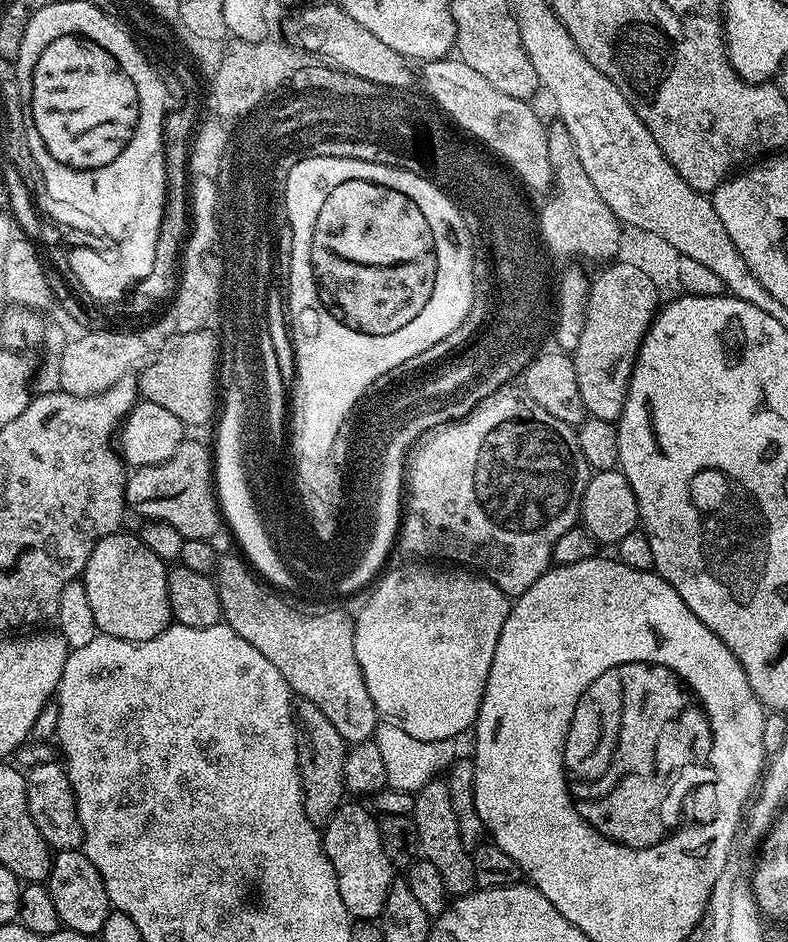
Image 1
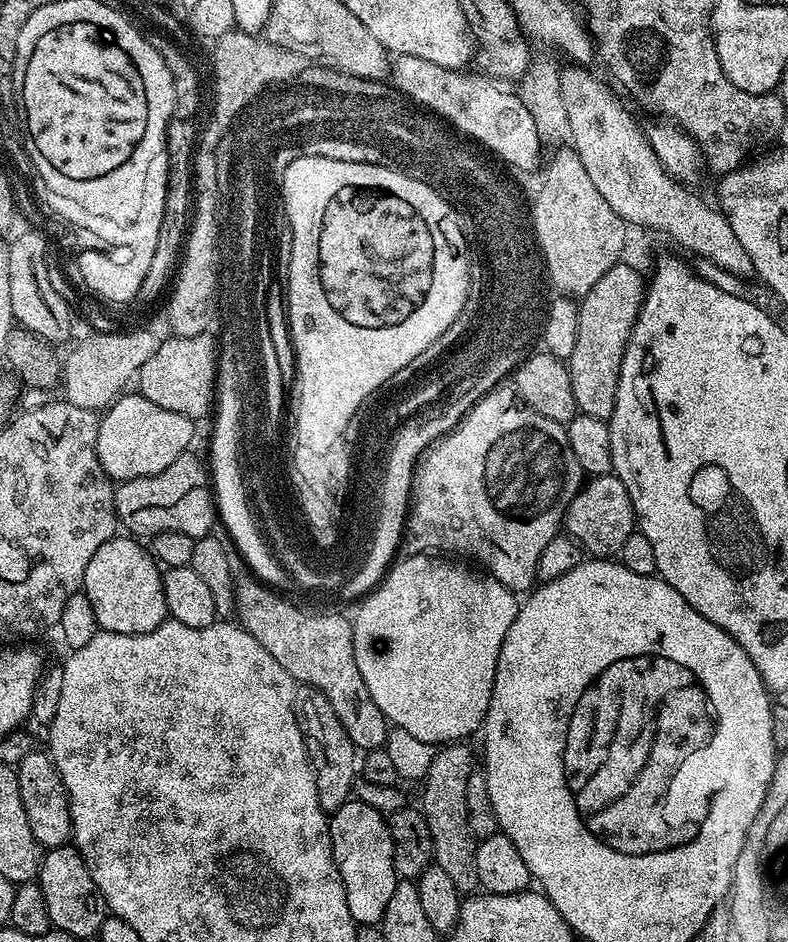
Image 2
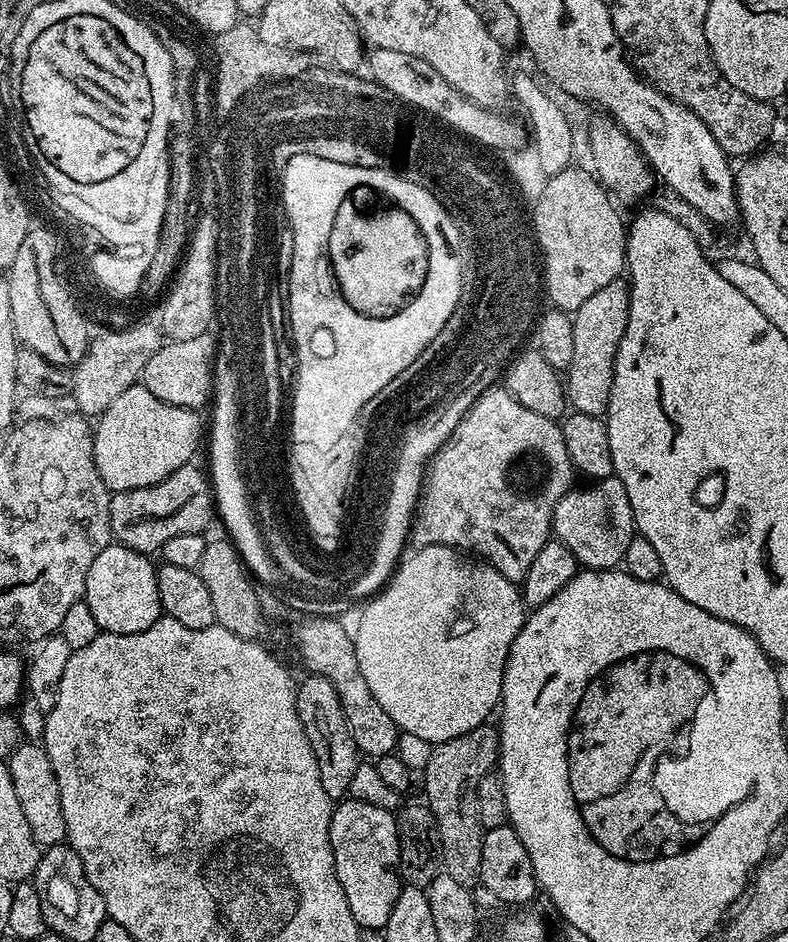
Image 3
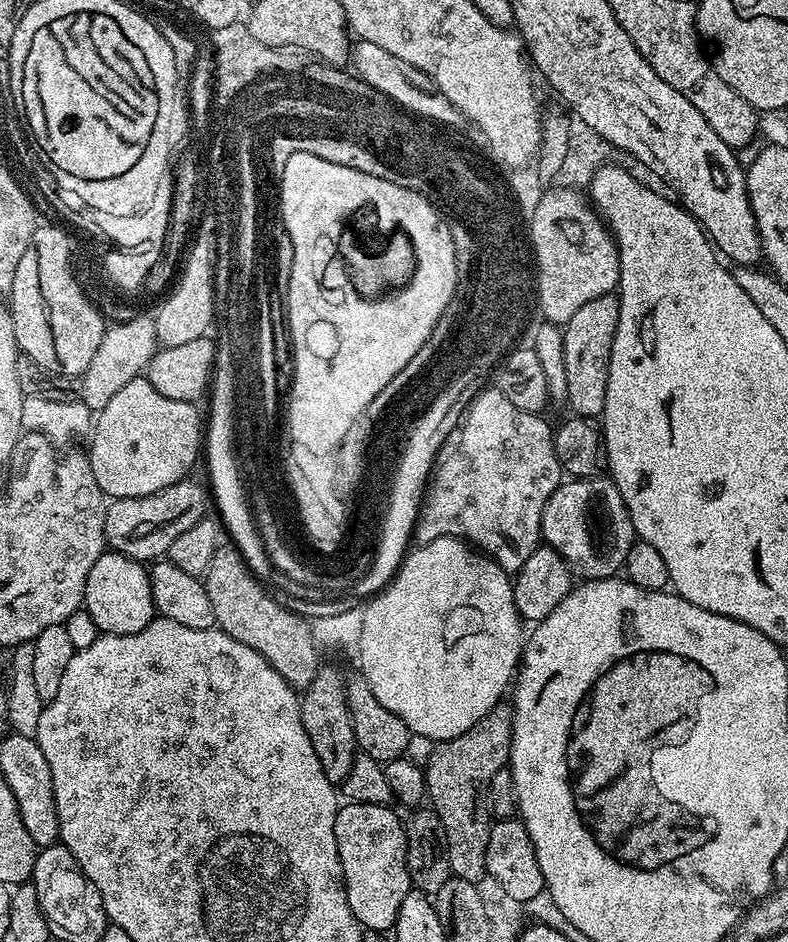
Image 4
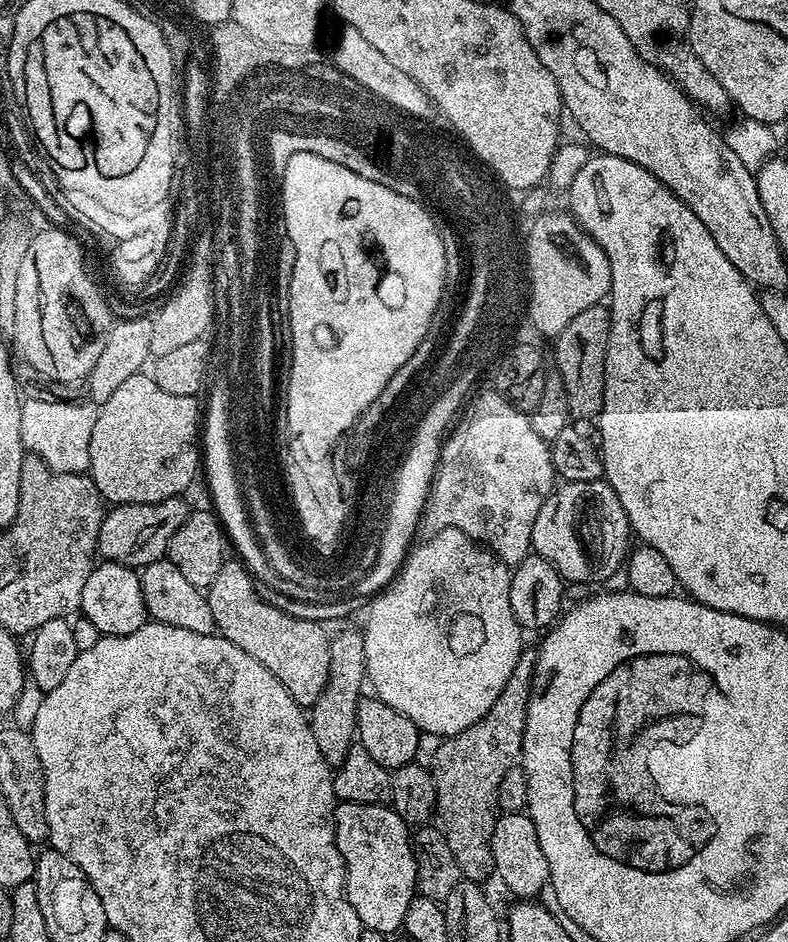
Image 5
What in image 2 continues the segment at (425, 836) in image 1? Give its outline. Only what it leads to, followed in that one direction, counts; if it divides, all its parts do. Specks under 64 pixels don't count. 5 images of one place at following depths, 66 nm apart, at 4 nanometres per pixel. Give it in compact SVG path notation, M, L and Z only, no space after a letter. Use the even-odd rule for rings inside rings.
M464 742L443 745L437 751L430 770L423 777L424 804L423 816L432 839L432 855L435 867L446 870L461 894L472 894L480 888L478 882L478 862L476 861L477 839L470 830L466 814L466 786L468 779L474 775L472 752Z

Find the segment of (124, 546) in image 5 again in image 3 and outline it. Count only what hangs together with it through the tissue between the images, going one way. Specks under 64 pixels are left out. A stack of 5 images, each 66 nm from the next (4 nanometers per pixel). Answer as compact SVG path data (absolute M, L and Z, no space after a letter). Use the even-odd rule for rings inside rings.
M195 463L174 470L162 482L138 490L113 492L110 502L110 526L115 543L125 544L135 552L159 553L170 538L178 534L201 534L214 520L214 489L209 477L196 469Z

